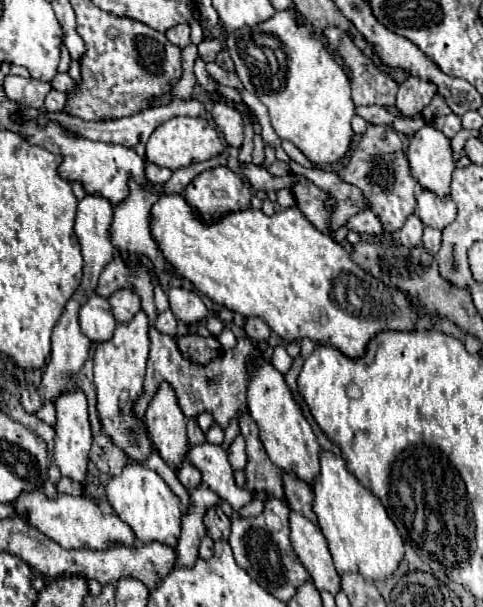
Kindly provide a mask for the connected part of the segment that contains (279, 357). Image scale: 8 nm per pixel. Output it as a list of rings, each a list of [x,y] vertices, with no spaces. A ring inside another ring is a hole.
[[[277,346],[275,348],[275,354],[273,354],[273,358],[271,358],[271,364],[281,372],[281,374],[285,374],[289,368],[291,368],[291,358],[289,358],[289,354],[285,352],[285,348],[283,346]]]

